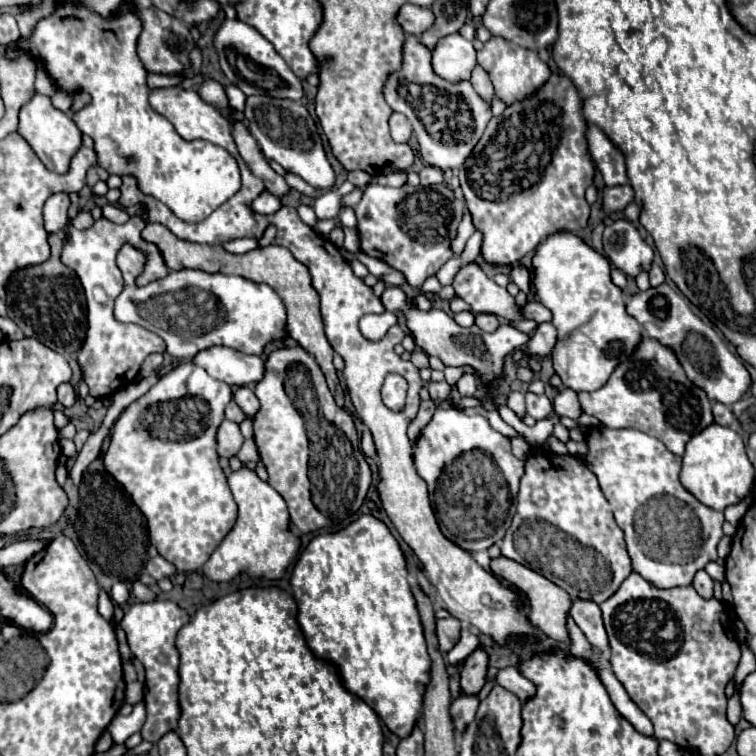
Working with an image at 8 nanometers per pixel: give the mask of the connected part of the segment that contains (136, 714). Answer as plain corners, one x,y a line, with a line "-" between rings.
139,701
139,703
133,707
131,715
117,715
117,717
109,723
107,731
111,733
111,737
113,737
115,743
123,743
129,735
133,735
133,733
137,733
137,731
141,729
141,725
143,725
143,721
145,721
145,715
147,715
147,711
145,711
145,701

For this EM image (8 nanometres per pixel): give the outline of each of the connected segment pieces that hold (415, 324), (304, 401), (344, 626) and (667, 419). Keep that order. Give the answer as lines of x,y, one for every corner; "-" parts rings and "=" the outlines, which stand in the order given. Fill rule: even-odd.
387,287
385,293
381,295
381,301
385,305
387,311
399,311
405,315
405,325
409,329
409,333
413,335
417,347
421,347
427,355
435,355
439,357
445,365
471,365
477,369
479,377
483,379
483,383
487,387
493,387
495,377
501,375
501,367
503,367
503,359
507,353
515,351
517,347
525,347
529,341
529,335
519,331
513,323
503,323
495,333
485,333
481,331
477,325
473,325
471,329
465,329
461,325
457,325
453,321
451,315
447,315
441,309
429,309
429,311
421,311
407,295
401,287
=
299,345
271,351
255,395
261,403
253,417
259,457
267,467
269,485
285,499
295,527
311,533
321,527
335,531
351,523
365,501
371,469
359,451
353,419
335,405
317,361
=
369,521
371,523
367,527
365,523
351,523
335,533
315,535
293,567
291,589
299,607
297,621
311,651
321,659
335,663
343,679
343,687
373,707
389,731
403,737
411,733
411,727
421,715
431,659
427,655
415,597
407,581
409,571
401,547
381,521
=
643,337
635,355
621,363
601,389
593,393
581,391
579,403
583,413
597,417
601,425
613,429
635,427
647,435
651,433
675,455
683,455
687,441
713,423
707,395
683,375
683,367
679,367
679,361
667,347
659,347
655,339
647,337

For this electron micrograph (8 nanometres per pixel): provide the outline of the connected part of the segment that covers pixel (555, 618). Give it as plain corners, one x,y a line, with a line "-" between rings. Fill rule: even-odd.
503,555
491,559
489,567
499,579
505,579
511,587
515,587
519,593
523,593
527,597
527,601
529,601
529,615
527,615
527,619
529,619
529,623
535,629
539,629
541,633
545,633
547,637
551,637
555,641
569,641
567,629
565,629
565,615
567,615
567,611
571,607
571,597
569,597
567,591
563,591
561,587
557,587
549,579
545,579
543,575
539,575
539,573
523,567
521,563
513,561
513,559
507,559

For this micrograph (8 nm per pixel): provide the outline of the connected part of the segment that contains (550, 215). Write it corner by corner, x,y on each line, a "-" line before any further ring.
551,75
551,79
531,97
527,97
525,101
521,103
513,103
511,107
507,107
499,117
493,117
481,137
481,141
475,145
475,151
471,153
471,157
467,159
467,163
461,167
459,171
459,181
461,181
461,189
465,193
465,201
467,201
467,207
475,219
475,227
483,233
483,247
481,247
481,253
483,257
489,261
489,263
501,263
501,265
513,265
517,263
523,255
527,255
529,251
537,249
537,245
549,237
551,233
557,233
557,231
563,231
563,229
569,229
569,231
575,231
575,229
581,229
587,225
587,217
589,217
589,205
585,201
585,189
593,183
593,173
595,173
595,165
589,157
589,151
587,151
587,143
585,143
585,129
587,129
587,123
585,119
581,117
581,99
573,87
573,83
567,79
567,77
559,77
559,75

